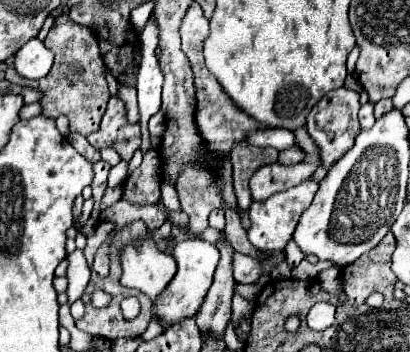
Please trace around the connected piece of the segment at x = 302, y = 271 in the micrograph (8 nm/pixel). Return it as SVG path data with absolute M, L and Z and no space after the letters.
M304 258L301 263L294 269L292 269L291 277L299 280L310 280L315 278L316 274L334 266L330 261L319 261L316 264L312 264Z

